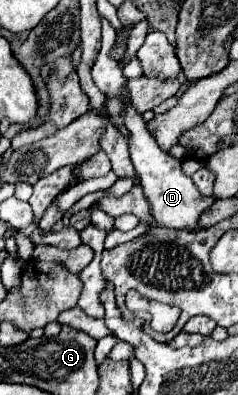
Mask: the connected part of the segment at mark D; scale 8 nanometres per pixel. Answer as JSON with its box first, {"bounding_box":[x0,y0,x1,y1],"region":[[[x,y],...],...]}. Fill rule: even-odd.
{"bounding_box":[124,106,212,230],"region":[[[126,106],[126,116],[124,116],[124,126],[130,130],[130,158],[132,164],[138,172],[140,184],[144,188],[144,194],[152,206],[152,216],[158,222],[158,226],[166,226],[166,228],[178,228],[178,230],[196,230],[196,222],[198,216],[212,204],[212,196],[200,196],[200,192],[196,190],[194,182],[182,174],[180,166],[182,162],[178,158],[174,158],[172,154],[164,152],[156,140],[150,136],[150,132],[146,130],[146,122],[142,120],[142,116],[138,112],[134,112],[130,106]]]}

